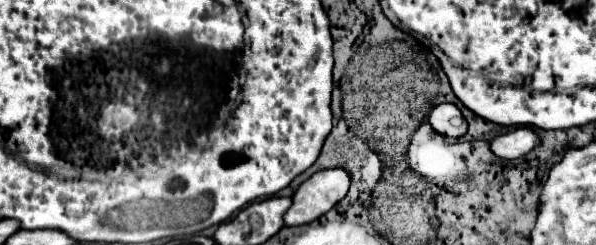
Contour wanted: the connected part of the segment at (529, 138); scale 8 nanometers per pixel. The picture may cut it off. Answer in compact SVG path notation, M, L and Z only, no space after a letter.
M521 126L521 128L515 128L503 136L497 136L495 140L491 140L491 150L503 160L515 160L519 156L529 154L541 142L543 142L541 136L533 128Z

